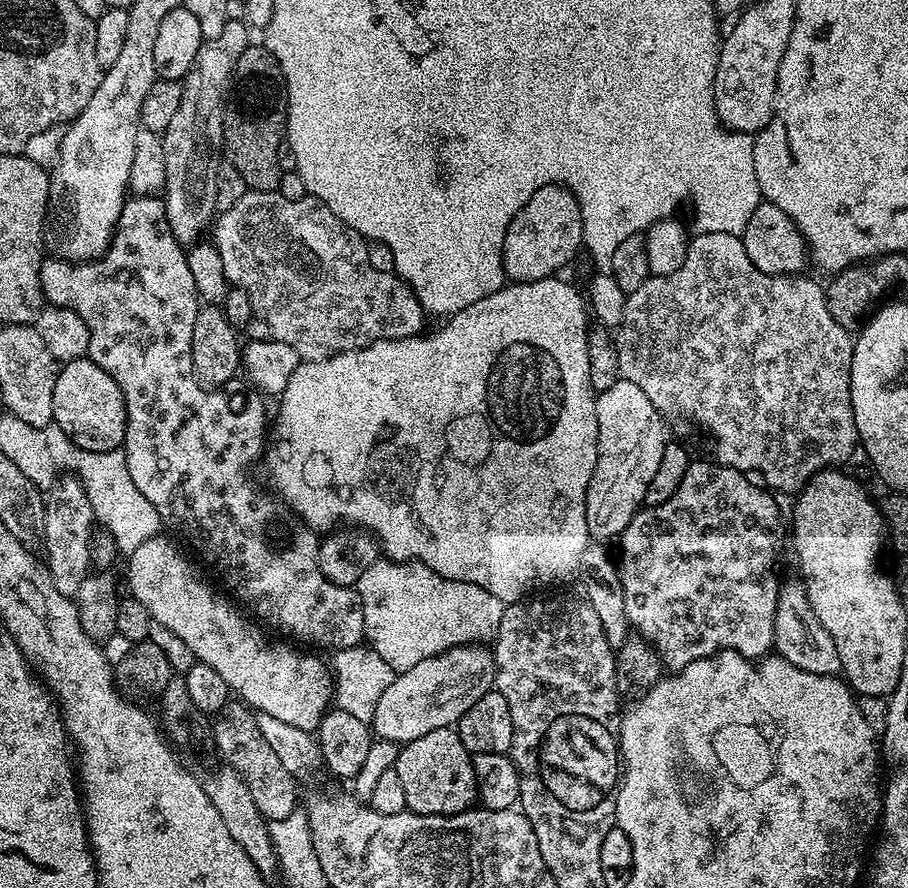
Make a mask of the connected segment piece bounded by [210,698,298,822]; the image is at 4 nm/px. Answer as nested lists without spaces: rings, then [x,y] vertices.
[[[229,699],[228,704],[221,712],[215,713],[210,724],[214,748],[225,756],[227,763],[238,770],[238,774],[246,782],[254,803],[263,814],[264,819],[271,822],[287,818],[298,808],[296,802],[297,777],[282,766],[281,759],[270,750],[256,725],[253,709],[239,699]]]

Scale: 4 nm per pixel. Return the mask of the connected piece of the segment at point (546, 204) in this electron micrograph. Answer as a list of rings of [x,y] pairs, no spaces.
[[[547,184],[538,190],[534,190],[534,194],[526,202],[526,206],[522,206],[522,210],[518,210],[518,214],[510,222],[510,226],[506,230],[506,238],[504,239],[504,274],[509,281],[512,282],[530,282],[531,280],[541,280],[547,276],[557,275],[572,259],[576,256],[576,251],[581,251],[584,242],[584,227],[582,226],[582,210],[578,206],[578,202],[574,198],[574,194],[563,184]]]

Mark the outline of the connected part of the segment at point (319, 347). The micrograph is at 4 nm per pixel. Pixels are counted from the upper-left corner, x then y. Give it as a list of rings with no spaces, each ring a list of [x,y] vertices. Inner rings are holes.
[[[250,190],[242,198],[238,198],[238,202],[234,202],[234,206],[230,206],[230,210],[221,212],[215,217],[214,232],[215,228],[216,237],[214,237],[214,243],[218,250],[218,258],[222,260],[222,270],[225,278],[228,279],[229,285],[246,290],[246,294],[250,294],[252,311],[255,315],[261,316],[270,325],[272,339],[284,342],[291,349],[296,350],[301,361],[325,360],[343,352],[365,348],[379,340],[397,340],[407,336],[418,336],[425,331],[424,319],[426,319],[426,313],[424,307],[420,305],[418,298],[412,292],[410,285],[400,279],[395,271],[387,270],[388,272],[383,272],[382,269],[375,268],[372,265],[372,256],[368,253],[368,248],[370,248],[369,241],[365,240],[363,236],[360,236],[350,226],[343,224],[330,210],[330,206],[326,206],[315,196],[306,195],[301,200],[290,201],[277,191],[254,192]]]

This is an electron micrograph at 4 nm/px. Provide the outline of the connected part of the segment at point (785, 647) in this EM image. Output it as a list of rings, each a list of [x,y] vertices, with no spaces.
[[[785,583],[780,590],[780,601],[776,607],[774,618],[774,648],[775,651],[798,670],[810,670],[810,674],[826,674],[834,676],[840,672],[838,646],[834,646],[834,638],[830,638],[830,630],[818,622],[818,614],[810,606],[808,591],[803,583]]]

